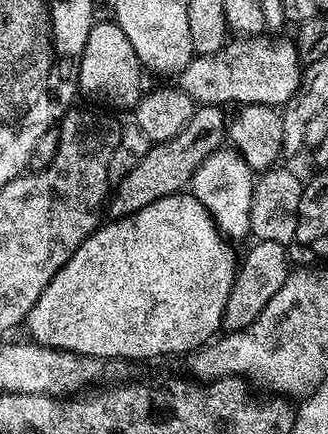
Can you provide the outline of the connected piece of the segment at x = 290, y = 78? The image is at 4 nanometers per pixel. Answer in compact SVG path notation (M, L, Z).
M235 37L224 43L216 55L196 55L177 77L178 86L199 105L260 103L276 109L282 108L294 97L304 68L290 38L263 38Z

